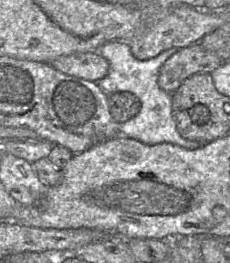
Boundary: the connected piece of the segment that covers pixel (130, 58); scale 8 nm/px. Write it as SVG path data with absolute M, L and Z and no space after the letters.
M110 41L95 50L95 53L104 57L109 64L107 75L97 82L107 95L115 92L141 94L141 104L139 102L137 114L119 124L119 135L139 140L144 144L172 143L189 150L200 148L203 145L200 142L185 139L180 135L173 118L172 94L165 92L158 85L161 67L178 50L178 48L170 48L148 60L135 58L127 42Z

